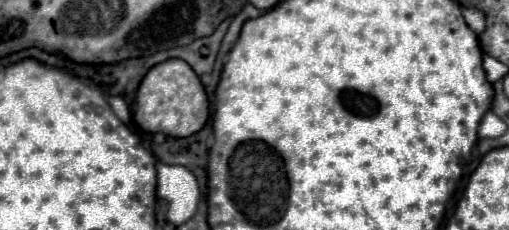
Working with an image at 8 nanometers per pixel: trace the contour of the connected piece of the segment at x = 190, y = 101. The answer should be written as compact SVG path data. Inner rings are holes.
M166 60L150 68L138 88L138 108L134 120L146 132L164 132L174 138L184 138L198 132L208 120L208 96L194 70L184 60Z

